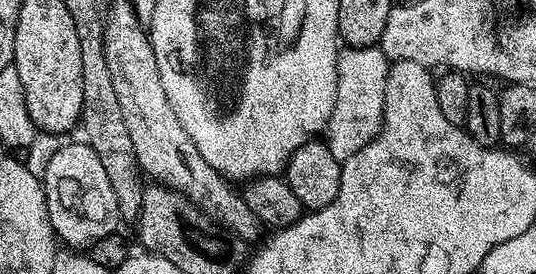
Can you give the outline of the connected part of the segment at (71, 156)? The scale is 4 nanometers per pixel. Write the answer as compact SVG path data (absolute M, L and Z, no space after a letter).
M84 141L69 143L61 147L49 159L43 174L45 184L45 200L51 217L53 233L62 244L69 249L89 249L95 241L114 234L118 230L119 216L117 202L115 201L115 189L111 189L111 181L107 181L107 172L103 169L99 157L95 157L95 149L91 149Z

